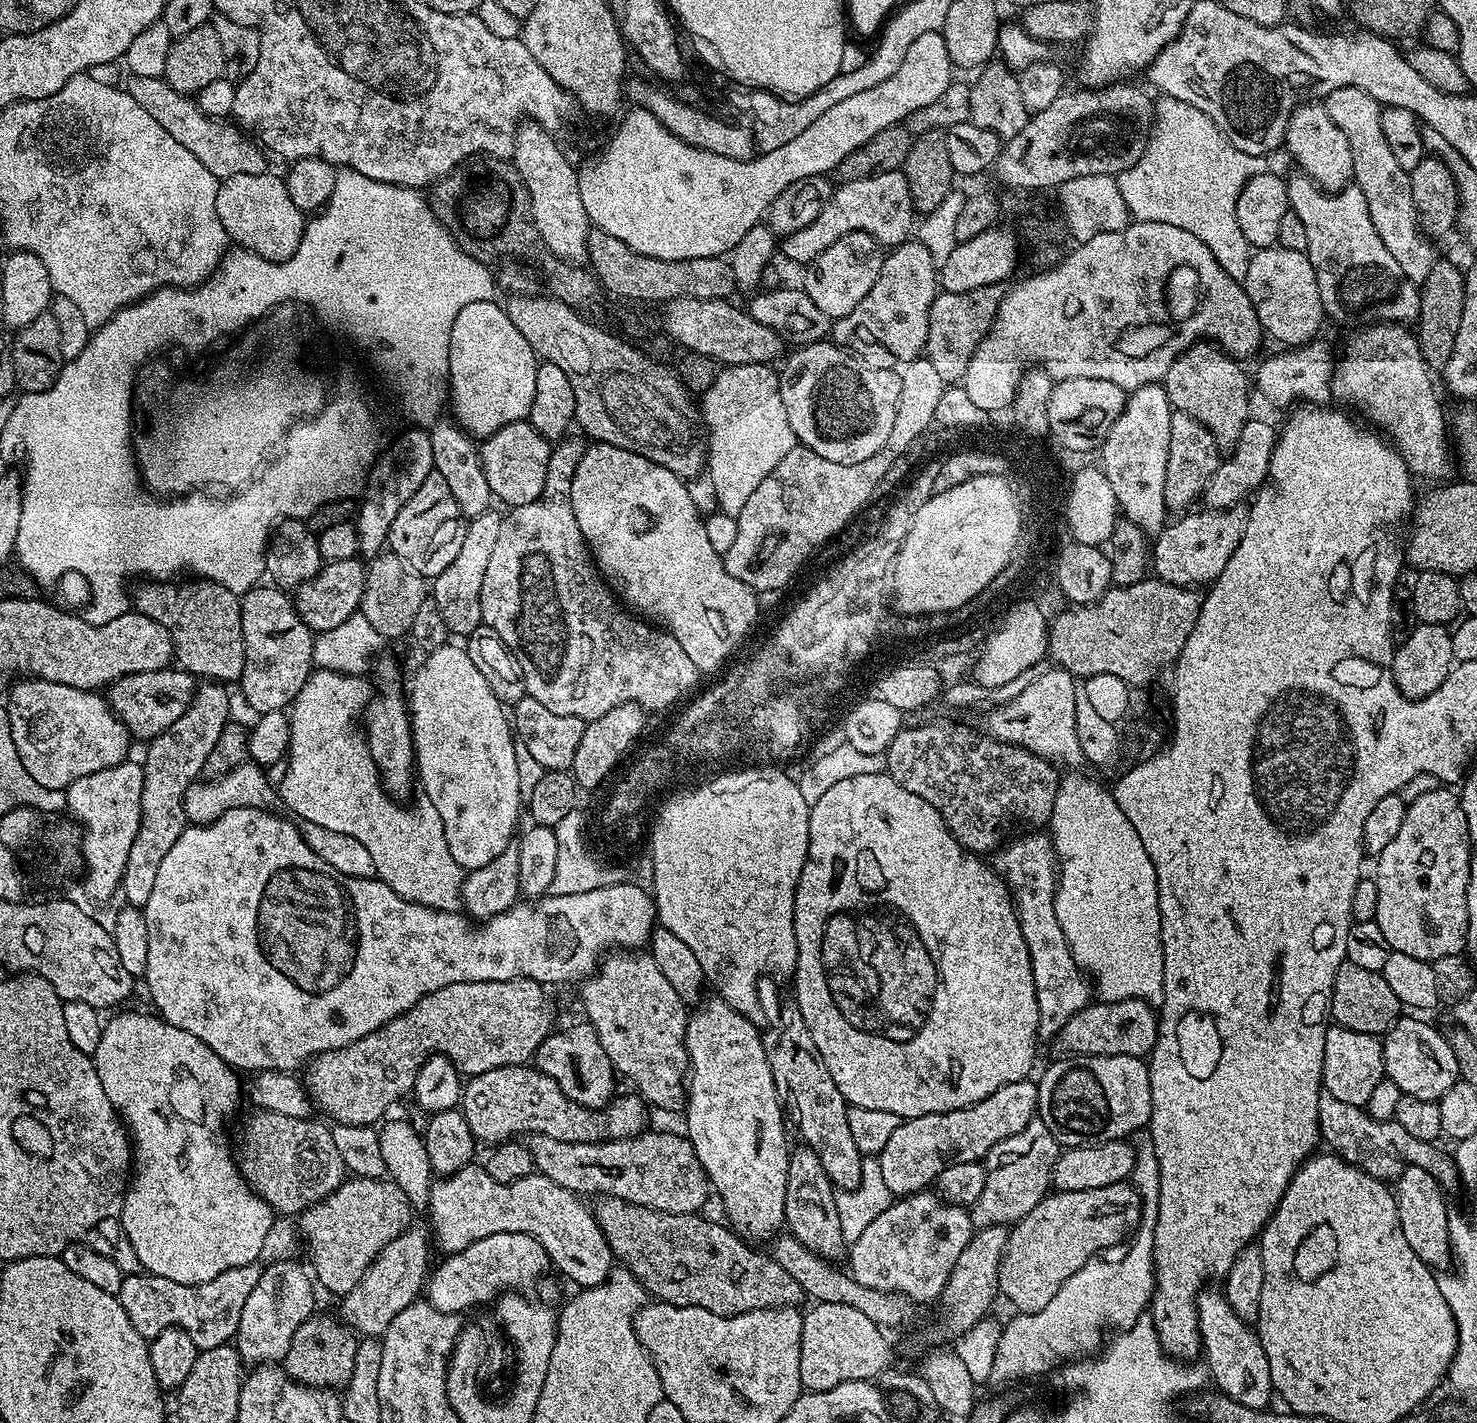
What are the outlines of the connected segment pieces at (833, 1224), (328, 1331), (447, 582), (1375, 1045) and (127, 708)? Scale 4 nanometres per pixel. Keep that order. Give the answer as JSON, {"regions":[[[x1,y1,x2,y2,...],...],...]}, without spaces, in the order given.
{"regions":[[[803,1146,793,1147,790,1152,784,1219,791,1235,796,1236,798,1242,805,1244,811,1252,817,1252,822,1259,836,1262,843,1252,845,1255,846,1241,842,1234,842,1224,838,1222,833,1182,826,1174,818,1154]],[[313,1314,306,1322,302,1322,302,1326,298,1326,298,1330,294,1330,290,1350,286,1350,282,1361,284,1373,291,1380,297,1380,309,1388,339,1389,347,1384,354,1370,357,1343,357,1333,335,1315,332,1317]],[[489,510,471,517,467,521,462,538,462,550,458,550,454,562,442,570,430,584,430,598,442,614,449,633,456,638,466,638,482,623,482,578,486,574,486,565,490,563,490,550,498,543,498,530,502,530,501,513]],[[1333,1023,1328,1027,1322,1081,1323,1091,1327,1095,1338,1098,1341,1102,1350,1102,1350,1106,1364,1108,1374,1088,1385,1078,1384,1046,1381,1037,1343,1028,1338,1023]],[[169,666,162,670,130,674,113,680,107,685,106,699,117,718,128,728,129,737,152,741,182,718,182,714,191,706,197,689,197,677,179,667]]]}

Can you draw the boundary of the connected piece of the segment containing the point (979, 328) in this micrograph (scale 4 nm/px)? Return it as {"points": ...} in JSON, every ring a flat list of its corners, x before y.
{"points":[[991,284,965,292,941,291,934,298,928,311,926,359,938,369,938,375,943,378,945,385,951,386,963,381,976,347,984,341,984,335,992,328,1004,293,1005,289,1000,284]]}

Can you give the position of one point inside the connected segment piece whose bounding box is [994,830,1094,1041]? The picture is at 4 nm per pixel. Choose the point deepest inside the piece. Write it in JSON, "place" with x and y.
{"place":[1029,867]}

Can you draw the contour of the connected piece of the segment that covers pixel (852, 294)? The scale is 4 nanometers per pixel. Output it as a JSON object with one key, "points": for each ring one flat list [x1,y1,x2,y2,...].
{"points":[[865,232,842,234,834,246,826,246,822,254,818,254,803,269,802,287,806,295,827,314,833,321,842,319,866,294,870,294,870,286,878,282,878,274,884,265,885,249]]}

